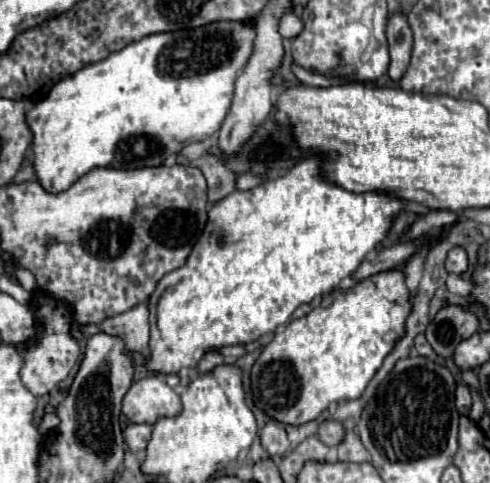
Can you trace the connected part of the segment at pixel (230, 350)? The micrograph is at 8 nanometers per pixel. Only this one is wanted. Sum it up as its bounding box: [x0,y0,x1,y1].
[216,345,246,359]

